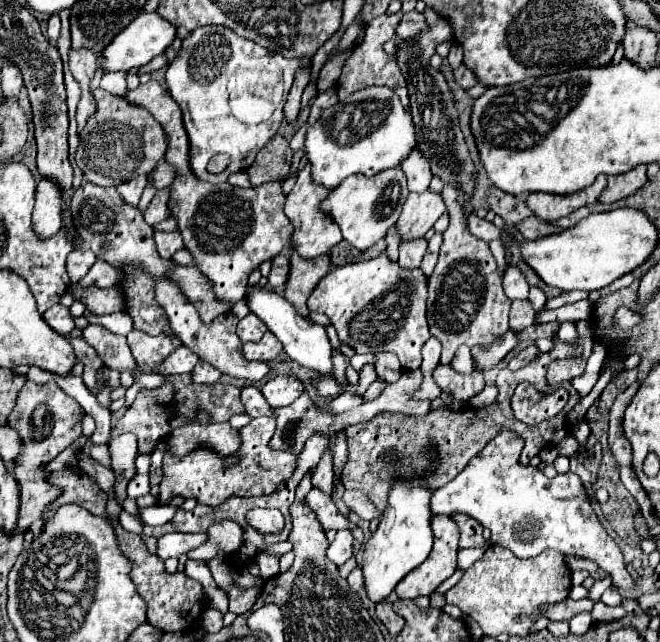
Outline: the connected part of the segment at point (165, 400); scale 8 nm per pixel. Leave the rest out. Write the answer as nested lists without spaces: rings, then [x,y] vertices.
[[[191,373],[189,375],[175,375],[175,377],[169,377],[169,381],[163,387],[139,393],[135,403],[125,411],[125,415],[113,427],[111,437],[131,431],[139,439],[139,453],[147,453],[147,451],[153,451],[155,445],[169,435],[169,431],[177,429],[187,419],[193,421],[195,413],[199,409],[205,409],[215,423],[229,421],[231,415],[245,411],[245,407],[241,403],[239,387],[235,387],[231,381],[219,381],[215,385],[195,385],[191,379]]]

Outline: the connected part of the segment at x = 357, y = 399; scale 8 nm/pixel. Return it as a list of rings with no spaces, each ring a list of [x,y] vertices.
[[[349,391],[337,395],[331,403],[329,403],[329,411],[331,413],[343,413],[343,411],[349,411],[349,409],[355,409],[359,405],[363,405],[363,395],[353,395]]]

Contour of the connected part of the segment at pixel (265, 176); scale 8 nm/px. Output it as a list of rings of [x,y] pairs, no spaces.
[[[275,135],[257,153],[253,165],[247,169],[251,185],[263,185],[267,181],[285,179],[291,171],[291,157],[293,157],[293,151],[289,143],[281,135]]]

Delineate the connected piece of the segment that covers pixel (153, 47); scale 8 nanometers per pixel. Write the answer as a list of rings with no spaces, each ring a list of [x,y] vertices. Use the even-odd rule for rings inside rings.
[[[157,11],[153,13],[141,13],[137,19],[131,21],[131,25],[127,25],[111,43],[109,49],[105,49],[103,53],[103,71],[129,71],[129,69],[137,69],[141,65],[147,65],[151,59],[155,59],[157,55],[163,55],[165,49],[173,43],[173,39],[177,37],[177,27],[173,27],[173,23],[169,23],[167,19],[163,19]]]

